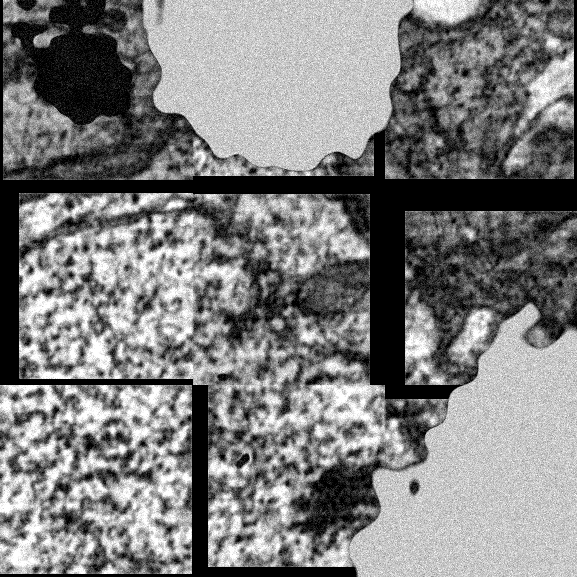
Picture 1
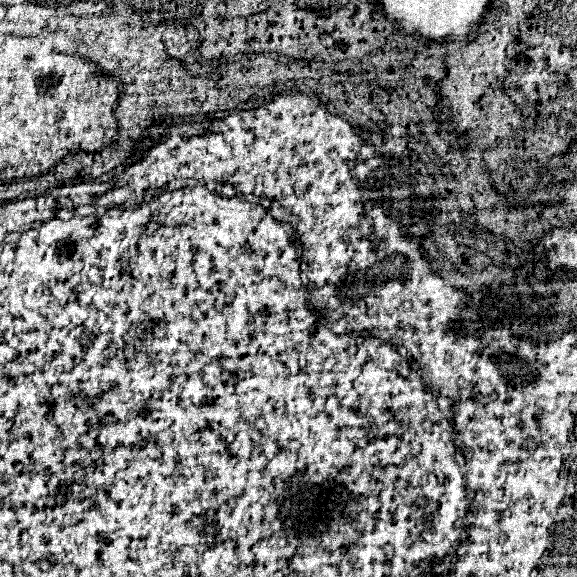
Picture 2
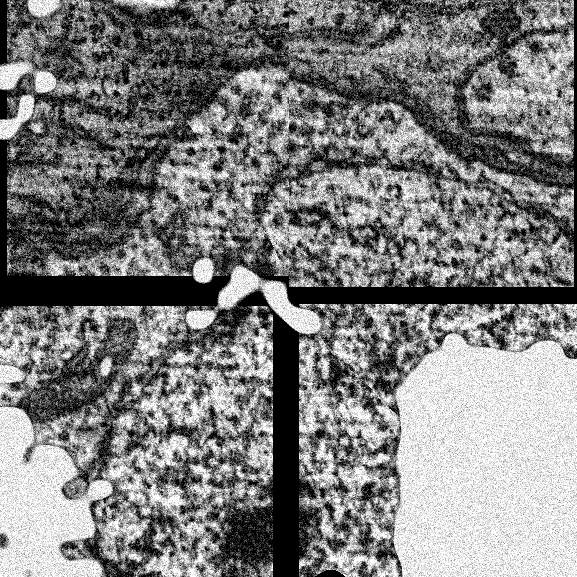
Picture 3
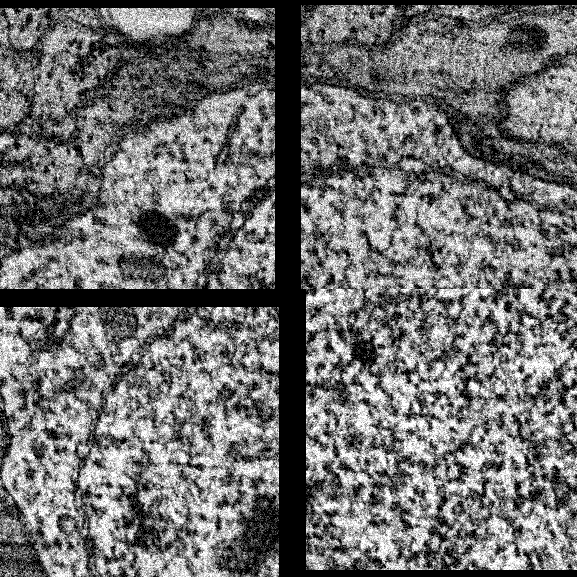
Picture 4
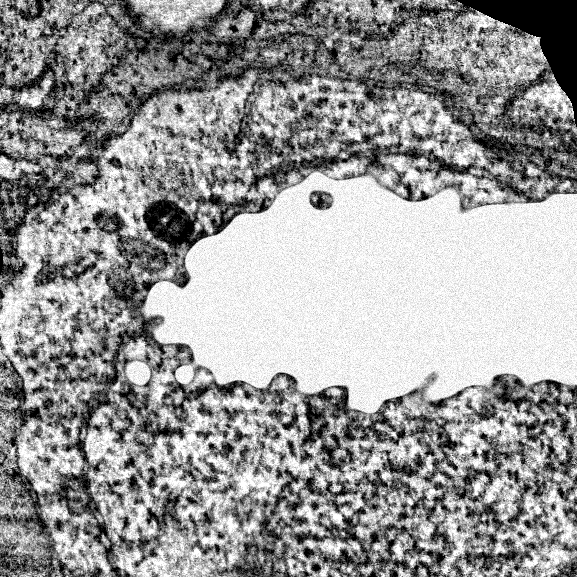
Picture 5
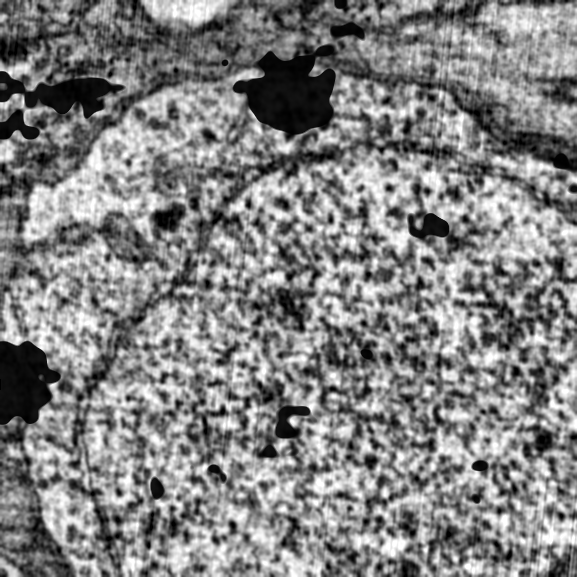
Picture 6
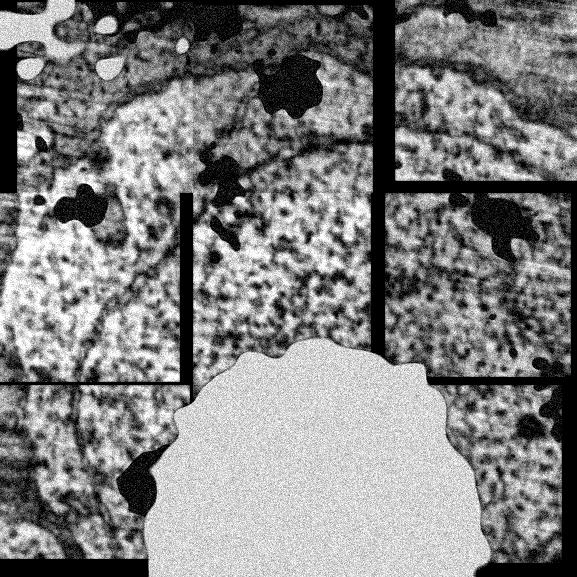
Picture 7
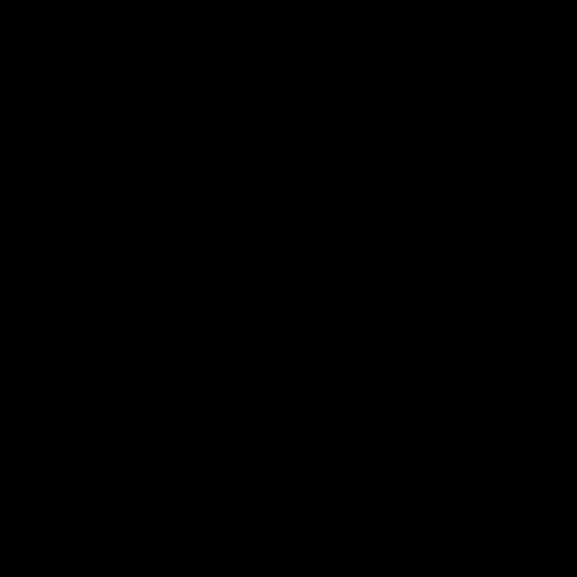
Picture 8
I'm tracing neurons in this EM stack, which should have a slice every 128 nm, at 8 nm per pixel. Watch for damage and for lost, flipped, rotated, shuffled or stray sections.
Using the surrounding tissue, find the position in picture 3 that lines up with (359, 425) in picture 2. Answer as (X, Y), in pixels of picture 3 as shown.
(210, 451)

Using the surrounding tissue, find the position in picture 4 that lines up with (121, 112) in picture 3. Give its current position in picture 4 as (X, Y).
(92, 123)

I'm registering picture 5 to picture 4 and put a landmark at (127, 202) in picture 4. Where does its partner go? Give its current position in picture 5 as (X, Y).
(141, 195)

